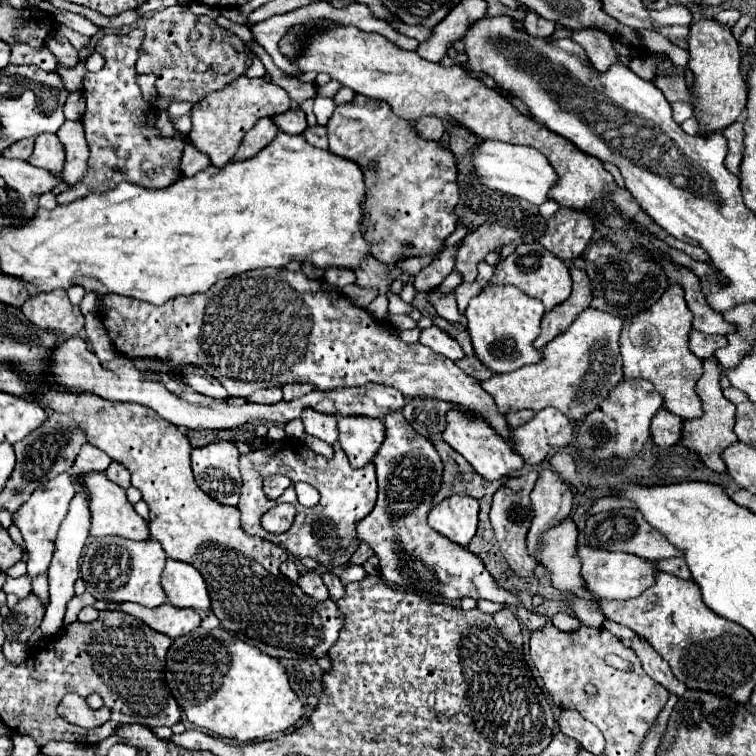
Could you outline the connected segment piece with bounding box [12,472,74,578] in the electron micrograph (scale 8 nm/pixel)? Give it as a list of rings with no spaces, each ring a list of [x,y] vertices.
[[[62,472],[60,476],[48,480],[48,484],[36,488],[32,492],[32,496],[16,510],[16,514],[12,516],[12,524],[18,526],[18,530],[24,536],[26,542],[26,552],[28,552],[28,576],[34,578],[42,572],[48,570],[48,564],[52,560],[52,552],[54,552],[54,540],[56,540],[56,532],[60,528],[60,522],[64,520],[66,512],[68,512],[68,504],[72,500],[74,494],[74,484],[70,480],[68,472]]]

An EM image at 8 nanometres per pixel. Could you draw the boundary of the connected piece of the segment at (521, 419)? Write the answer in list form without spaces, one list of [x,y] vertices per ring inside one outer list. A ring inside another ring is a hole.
[[[520,410],[520,412],[510,412],[510,414],[506,416],[506,422],[508,422],[510,428],[518,428],[518,426],[526,424],[526,422],[532,420],[532,418],[534,418],[534,412],[532,412],[532,410]]]

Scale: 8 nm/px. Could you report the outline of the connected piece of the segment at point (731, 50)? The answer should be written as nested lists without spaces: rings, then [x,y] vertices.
[[[700,20],[692,24],[688,34],[688,68],[694,74],[694,86],[690,86],[694,118],[698,120],[700,136],[722,132],[736,122],[746,108],[746,82],[740,76],[740,48],[732,32],[714,20]]]

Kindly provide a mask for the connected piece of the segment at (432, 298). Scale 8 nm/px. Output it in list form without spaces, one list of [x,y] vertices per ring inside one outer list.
[[[434,288],[434,290],[428,292],[428,302],[436,308],[436,314],[446,318],[448,322],[458,322],[460,320],[460,312],[456,308],[454,292],[450,292],[448,298],[446,298],[442,292],[438,292],[438,288]]]

